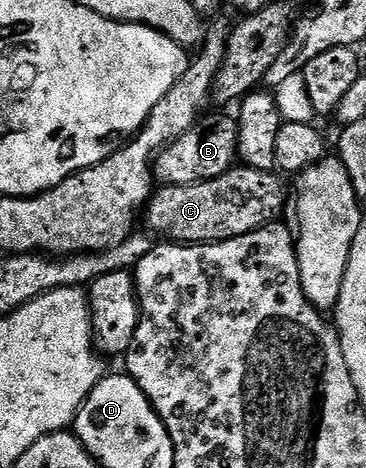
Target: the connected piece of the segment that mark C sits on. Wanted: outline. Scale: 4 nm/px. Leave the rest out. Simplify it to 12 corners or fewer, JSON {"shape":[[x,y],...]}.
{"shape":[[237,165],[213,180],[162,186],[154,234],[204,244],[272,224],[276,172]]}

